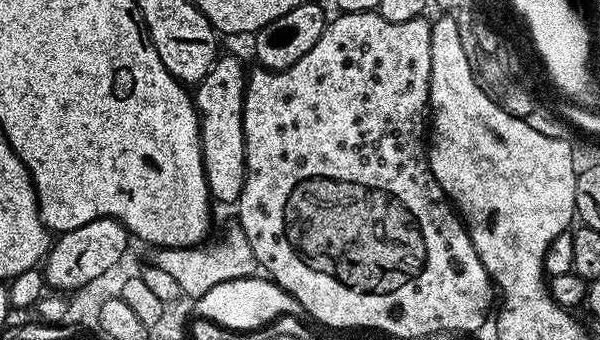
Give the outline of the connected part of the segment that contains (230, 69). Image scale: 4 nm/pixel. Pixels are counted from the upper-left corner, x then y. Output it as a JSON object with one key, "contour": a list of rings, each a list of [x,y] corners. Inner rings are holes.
{"contour":[[[222,54],[211,65],[207,77],[195,87],[197,113],[201,120],[201,152],[209,194],[221,203],[236,204],[245,188],[245,137],[243,109],[247,67],[233,55]]]}

